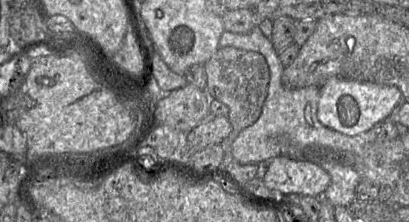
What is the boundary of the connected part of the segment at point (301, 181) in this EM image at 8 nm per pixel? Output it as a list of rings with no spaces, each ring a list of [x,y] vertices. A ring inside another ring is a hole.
[[[277,156],[271,160],[263,182],[269,189],[284,195],[300,194],[321,198],[331,183],[331,176],[312,162]]]

